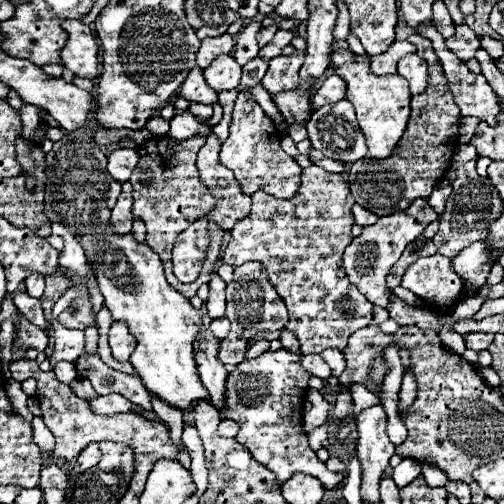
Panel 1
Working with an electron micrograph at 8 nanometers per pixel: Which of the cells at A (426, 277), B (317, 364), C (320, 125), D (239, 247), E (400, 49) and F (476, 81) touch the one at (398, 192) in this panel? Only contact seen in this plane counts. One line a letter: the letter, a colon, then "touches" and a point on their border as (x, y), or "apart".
A: apart
B: apart
C: touches (358, 159)
D: touches (349, 188)
E: touches (414, 44)
F: touches (446, 80)

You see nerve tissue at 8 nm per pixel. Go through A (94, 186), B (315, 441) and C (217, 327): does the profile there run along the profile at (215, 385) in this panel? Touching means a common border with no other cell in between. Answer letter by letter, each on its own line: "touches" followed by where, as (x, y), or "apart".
A: touches (199, 376)
B: apart
C: touches (213, 334)

